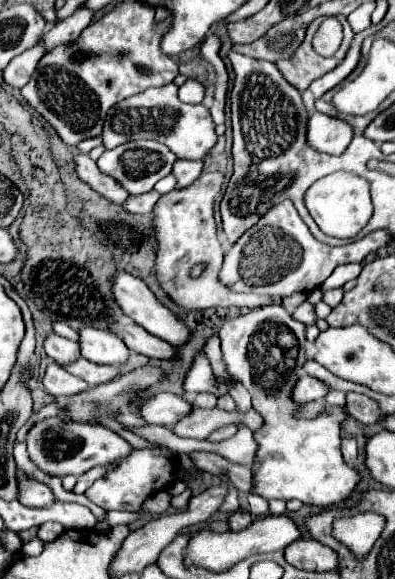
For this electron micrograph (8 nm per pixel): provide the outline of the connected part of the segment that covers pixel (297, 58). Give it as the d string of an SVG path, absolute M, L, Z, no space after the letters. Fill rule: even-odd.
M337 17L343 25L343 43L339 47L339 51L333 55L333 57L319 57L315 51L313 51L313 45L311 45L311 39L313 39L313 33L309 33L305 37L305 41L301 43L301 47L295 51L295 55L289 59L289 61L281 61L277 63L279 71L283 73L283 77L295 85L299 91L305 91L311 81L315 81L317 77L325 75L327 71L335 69L339 65L339 61L345 59L347 55L347 19L345 17ZM287 67L293 67L293 71L287 71Z

